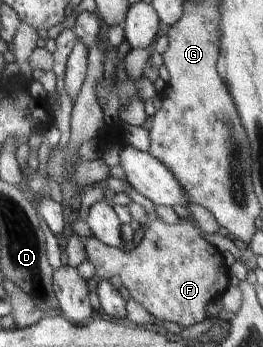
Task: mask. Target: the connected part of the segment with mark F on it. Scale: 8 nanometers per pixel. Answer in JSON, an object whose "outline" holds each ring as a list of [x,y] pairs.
{"outline":[[[195,203],[185,207],[187,217],[178,218],[172,225],[158,219],[152,221],[138,247],[115,248],[96,235],[83,238],[88,259],[101,279],[118,276],[131,297],[150,315],[183,328],[204,321],[208,303],[222,297],[229,287],[230,263],[230,259],[206,239],[206,235],[218,233],[216,218]]]}

